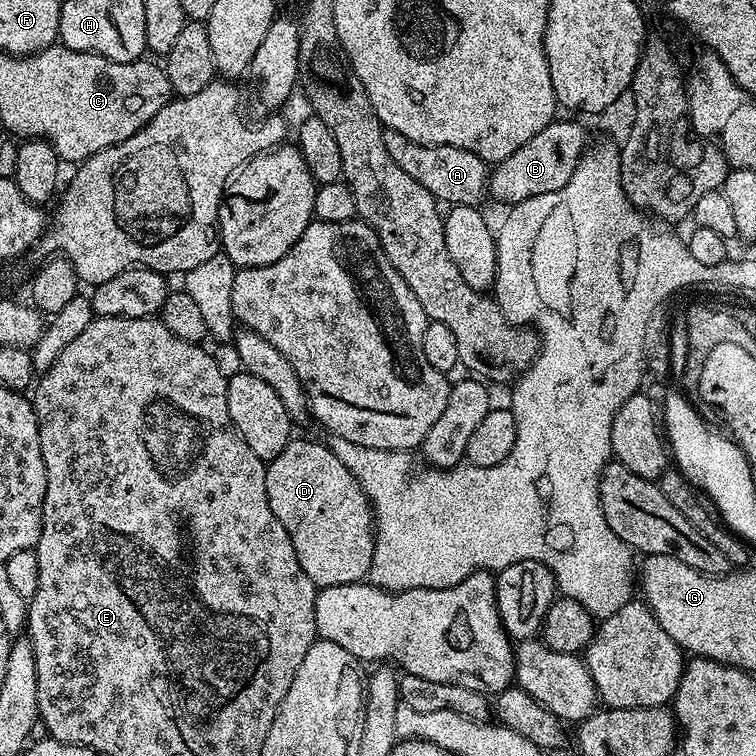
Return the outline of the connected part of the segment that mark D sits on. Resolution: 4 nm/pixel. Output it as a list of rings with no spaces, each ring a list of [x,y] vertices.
[[[293,438],[289,440],[288,445],[282,450],[282,454],[278,454],[278,458],[267,461],[266,464],[266,498],[270,502],[270,510],[274,510],[274,518],[278,518],[278,522],[282,522],[282,526],[286,526],[286,534],[290,534],[290,542],[294,542],[294,554],[298,554],[298,562],[302,562],[302,570],[306,570],[306,578],[310,578],[310,582],[316,584],[317,589],[325,588],[326,586],[346,586],[347,584],[359,584],[365,579],[370,570],[370,562],[374,558],[374,542],[376,541],[376,529],[374,527],[374,513],[371,504],[368,502],[368,495],[364,493],[364,488],[354,478],[354,474],[346,467],[342,466],[342,462],[338,462],[338,458],[329,450],[327,443],[316,440],[299,440]]]

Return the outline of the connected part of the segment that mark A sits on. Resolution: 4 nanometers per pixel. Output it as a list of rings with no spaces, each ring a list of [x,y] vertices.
[[[385,131],[384,141],[386,151],[390,154],[390,158],[394,158],[394,163],[400,169],[406,170],[406,174],[410,174],[410,178],[414,178],[414,182],[426,186],[426,190],[430,190],[430,194],[437,202],[443,202],[448,206],[458,204],[476,206],[481,203],[480,199],[485,199],[490,164],[489,161],[478,158],[478,154],[474,154],[470,150],[462,150],[458,146],[434,148],[431,144],[410,142],[410,138],[406,138],[406,134],[390,131]]]

